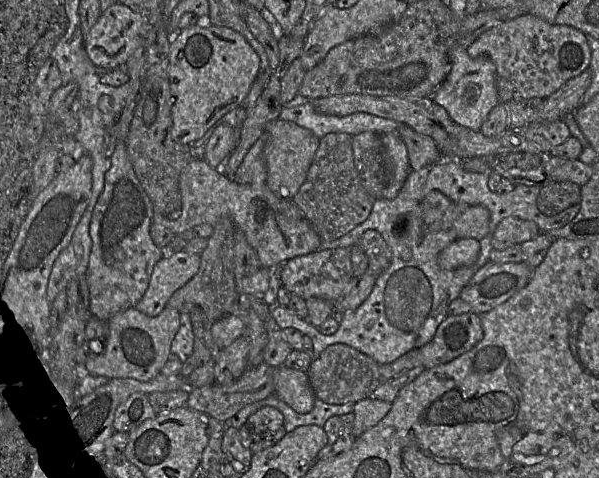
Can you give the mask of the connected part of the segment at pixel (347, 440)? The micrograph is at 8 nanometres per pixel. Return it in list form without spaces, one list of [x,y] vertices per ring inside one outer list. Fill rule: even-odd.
[[[353,412],[330,417],[323,426],[328,442],[319,451],[317,460],[327,460],[348,451],[357,438],[353,435],[353,425]]]

